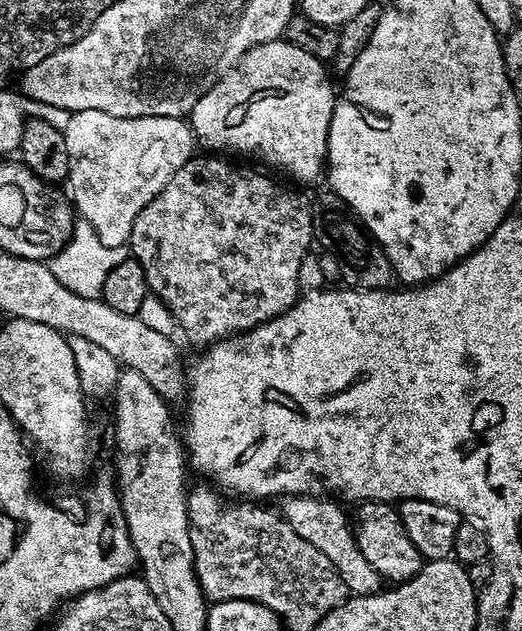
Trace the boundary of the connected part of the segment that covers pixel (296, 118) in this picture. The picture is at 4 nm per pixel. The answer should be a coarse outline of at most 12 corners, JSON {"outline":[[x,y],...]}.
{"outline":[[255,44],[192,108],[205,149],[325,175],[325,61]]}

